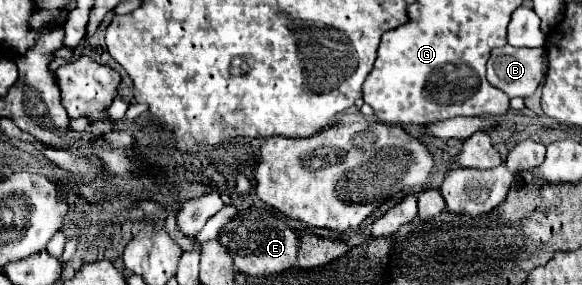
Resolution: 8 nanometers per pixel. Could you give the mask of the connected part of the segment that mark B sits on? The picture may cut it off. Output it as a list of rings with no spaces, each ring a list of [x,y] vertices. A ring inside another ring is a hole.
[[[494,48],[488,58],[488,82],[508,98],[526,98],[536,92],[546,76],[546,48]]]

